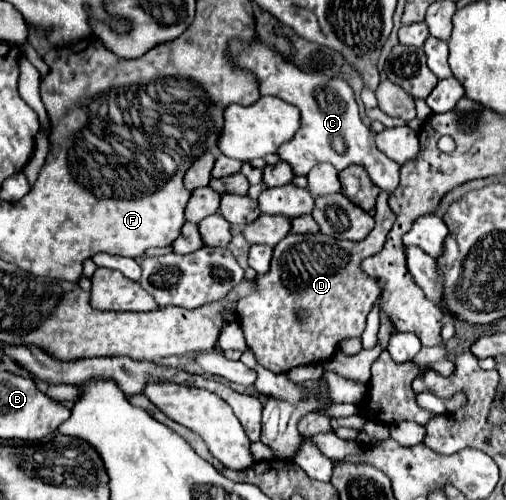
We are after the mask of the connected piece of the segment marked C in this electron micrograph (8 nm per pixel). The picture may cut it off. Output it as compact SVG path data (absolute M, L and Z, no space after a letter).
M253 40L249 46L245 42L231 42L229 54L231 54L231 58L235 58L239 62L241 68L247 68L257 76L259 90L261 90L263 96L267 96L267 94L277 96L277 98L281 98L281 100L285 100L285 102L289 102L289 104L293 104L293 106L297 106L301 110L301 128L299 128L299 132L293 136L291 142L287 142L287 144L283 144L279 148L281 160L289 162L295 174L307 174L313 166L317 166L321 162L333 164L337 168L337 172L341 172L343 168L347 168L351 164L361 164L369 172L369 178L381 190L395 190L399 186L399 164L377 150L373 134L369 132L369 128L359 118L357 102L355 102L353 90L349 88L347 82L343 82L341 78L329 78L325 74L305 74L299 68L295 70L293 64L285 62L271 46L267 46L267 44L259 42L259 40Z

